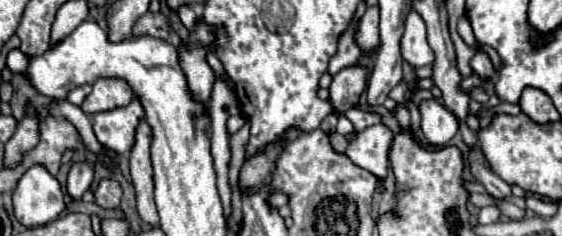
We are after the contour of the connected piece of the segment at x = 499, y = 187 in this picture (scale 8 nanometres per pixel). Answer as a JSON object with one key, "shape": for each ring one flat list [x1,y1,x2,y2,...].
{"shape":[[472,150,470,152,470,162,472,162,472,172,474,176,478,178,480,184,486,186,488,194,492,194,494,198,506,198,510,194,510,186,500,178,496,176,494,172,490,172,486,166,484,166,484,156,480,150]]}

